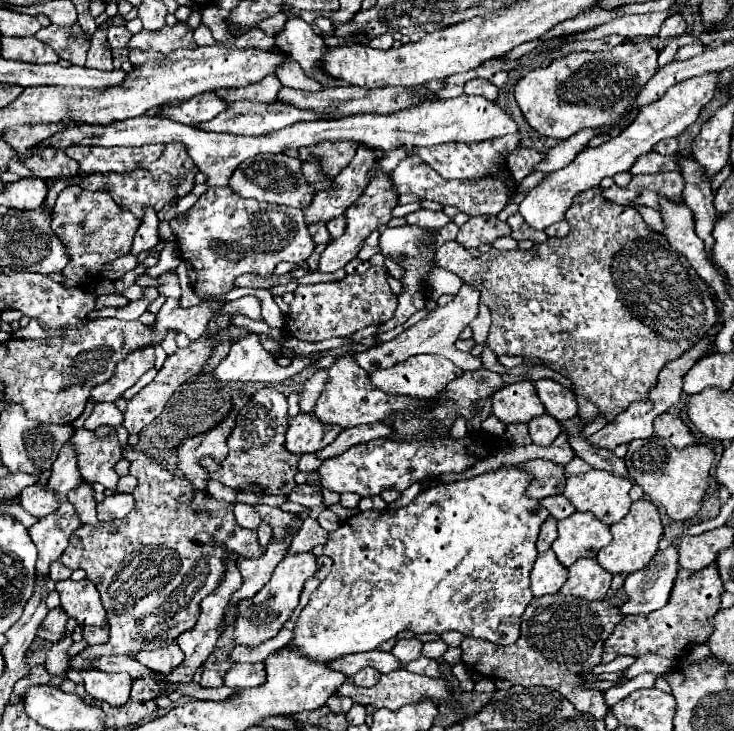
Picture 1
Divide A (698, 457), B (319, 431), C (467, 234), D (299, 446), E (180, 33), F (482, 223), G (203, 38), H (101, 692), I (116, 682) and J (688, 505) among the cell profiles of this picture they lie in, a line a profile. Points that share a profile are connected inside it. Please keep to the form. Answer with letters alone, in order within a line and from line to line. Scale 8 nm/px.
A J
B D
C F
E
G
H I

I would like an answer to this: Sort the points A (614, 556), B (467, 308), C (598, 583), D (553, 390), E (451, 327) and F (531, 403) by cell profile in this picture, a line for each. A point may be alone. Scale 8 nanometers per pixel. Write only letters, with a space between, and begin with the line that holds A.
A
B E
C
D
F

